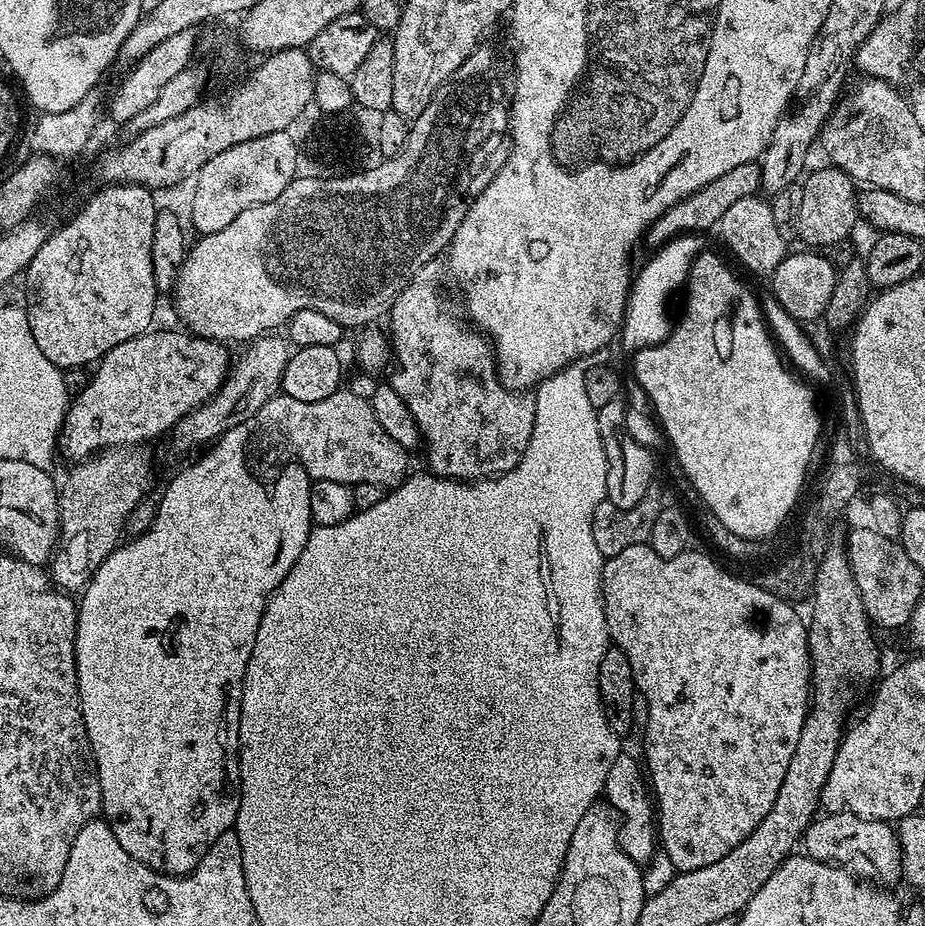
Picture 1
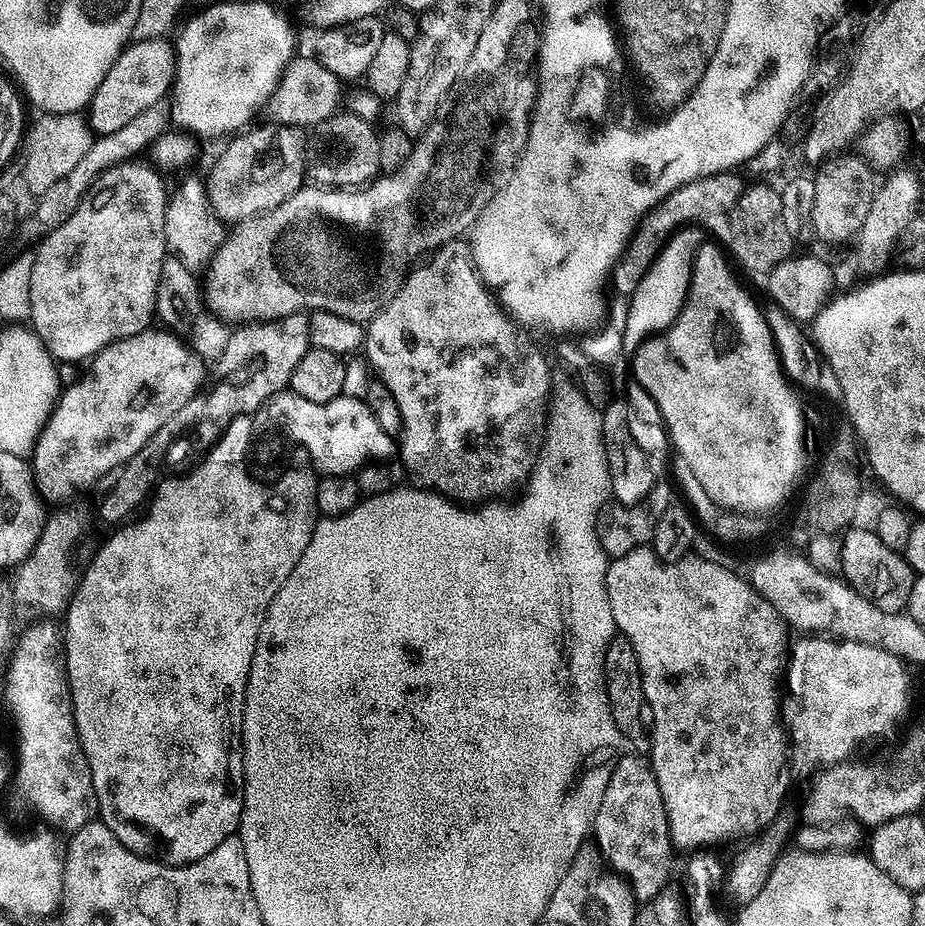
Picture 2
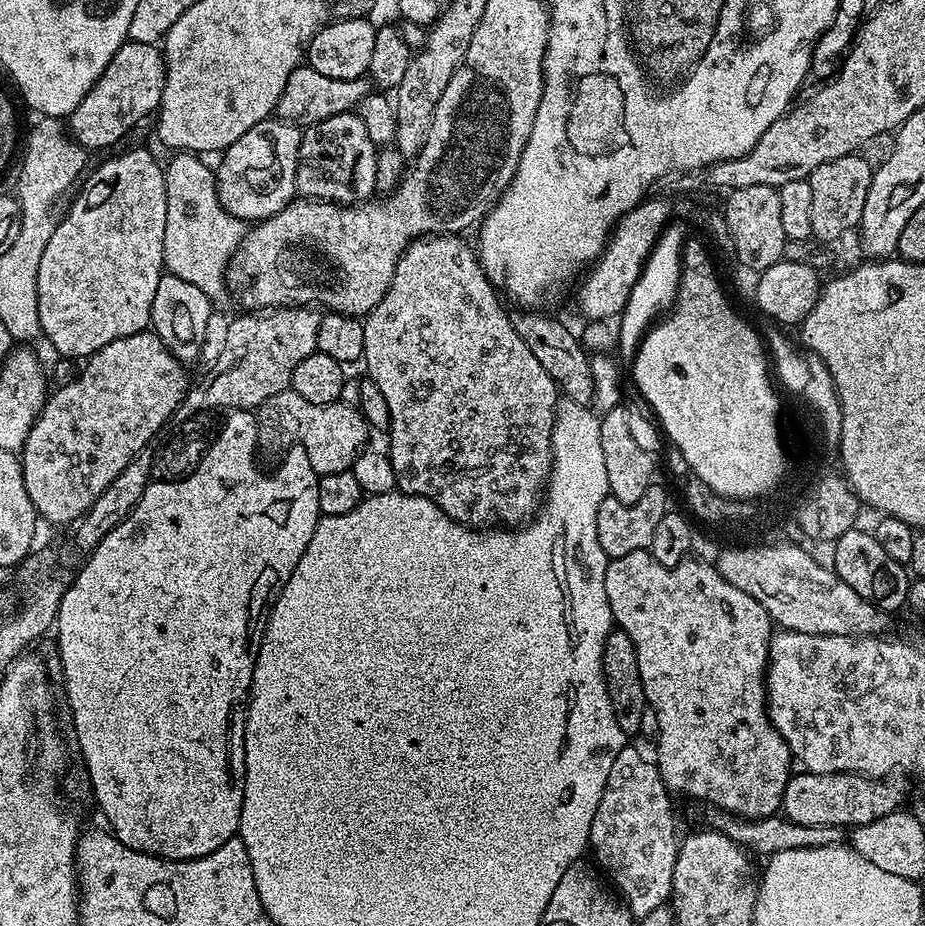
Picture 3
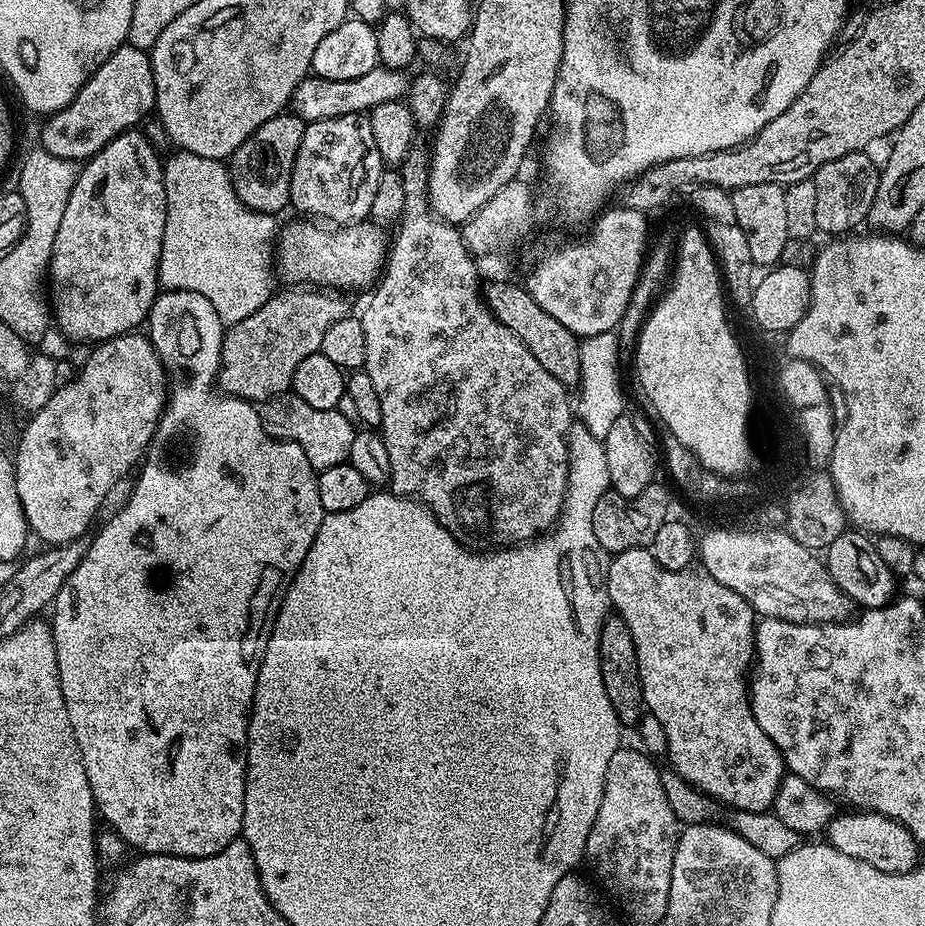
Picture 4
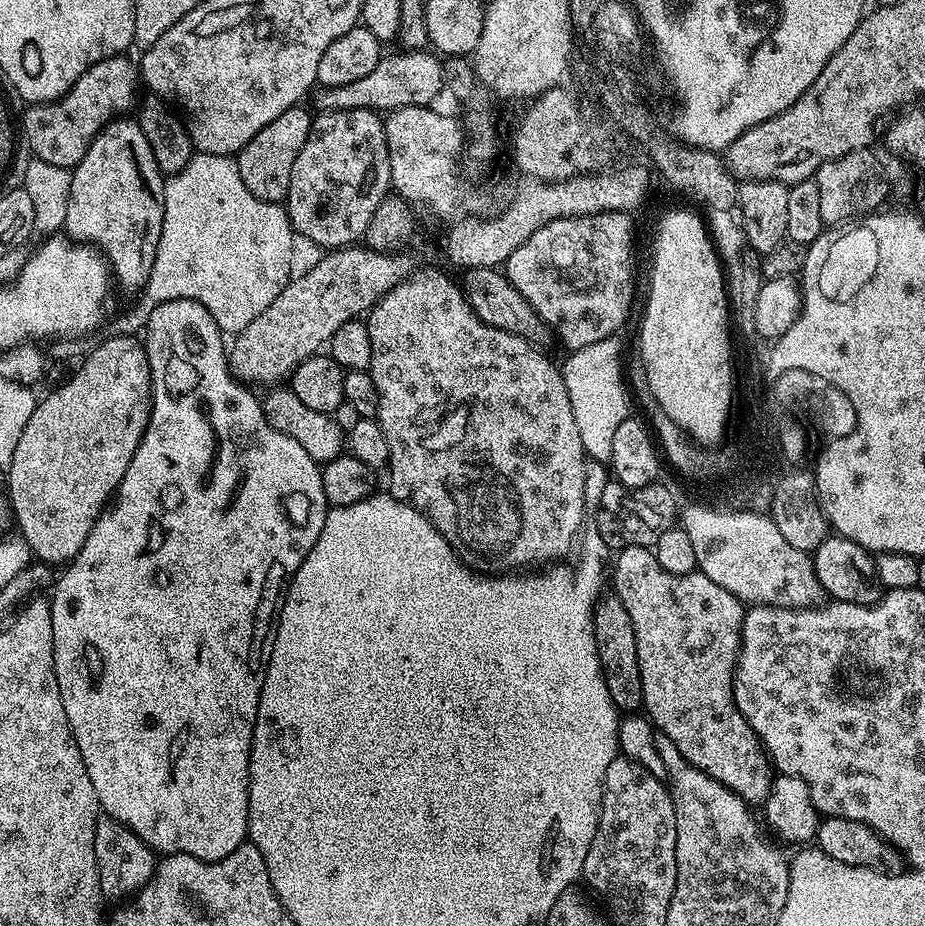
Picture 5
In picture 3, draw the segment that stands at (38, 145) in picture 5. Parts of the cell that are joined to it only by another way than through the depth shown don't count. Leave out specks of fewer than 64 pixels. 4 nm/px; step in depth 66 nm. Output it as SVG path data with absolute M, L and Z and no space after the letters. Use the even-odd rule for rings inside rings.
M128 40L70 117L71 137L84 149L106 148L126 135L143 116L157 111L164 89L164 53L155 44Z

